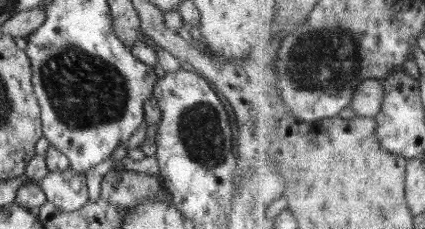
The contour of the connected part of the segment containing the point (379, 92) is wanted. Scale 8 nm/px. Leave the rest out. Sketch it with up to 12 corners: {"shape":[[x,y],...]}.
{"shape":[[386,78],[365,80],[353,108],[378,117],[387,102]]}

